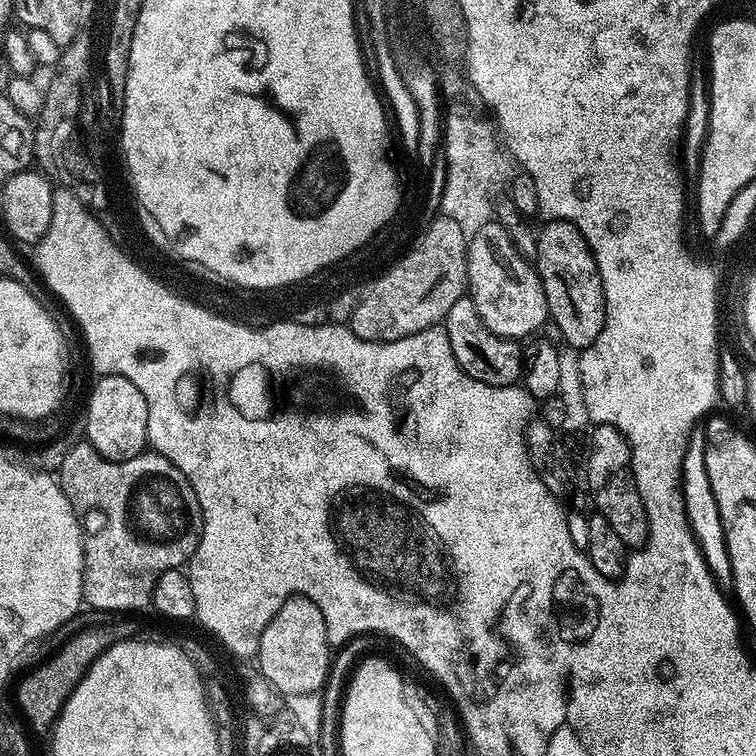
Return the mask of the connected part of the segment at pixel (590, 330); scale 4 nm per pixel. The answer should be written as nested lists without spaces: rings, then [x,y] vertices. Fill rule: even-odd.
[[[548,220],[545,225],[544,229],[541,230],[540,228],[539,231],[536,232],[537,252],[534,259],[534,267],[540,276],[540,281],[544,287],[551,323],[556,324],[558,326],[558,330],[562,330],[562,334],[564,335],[564,344],[567,345],[567,347],[575,350],[587,350],[598,338],[598,334],[601,330],[604,329],[604,283],[600,277],[600,271],[596,265],[596,259],[594,258],[594,254],[590,250],[590,246],[586,242],[584,235],[582,235],[569,220]]]

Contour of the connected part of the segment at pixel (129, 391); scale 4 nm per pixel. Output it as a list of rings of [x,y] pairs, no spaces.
[[[101,376],[88,396],[86,440],[108,460],[129,460],[149,447],[148,407],[142,390],[121,376]]]

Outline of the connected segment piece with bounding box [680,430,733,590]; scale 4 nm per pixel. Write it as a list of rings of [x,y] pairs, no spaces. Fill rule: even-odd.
[[[693,431],[692,435],[688,438],[686,452],[682,458],[680,489],[682,490],[688,525],[694,534],[697,546],[700,547],[701,554],[704,556],[709,574],[711,574],[720,589],[731,589],[733,587],[732,567],[730,566],[728,551],[726,550],[726,538],[722,530],[722,518],[718,514],[718,502],[714,502],[714,490],[710,490],[710,477],[706,475],[703,431]]]

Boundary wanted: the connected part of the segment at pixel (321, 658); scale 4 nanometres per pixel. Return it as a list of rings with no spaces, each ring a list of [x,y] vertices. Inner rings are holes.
[[[289,596],[270,618],[260,635],[258,667],[275,691],[286,695],[304,694],[312,688],[323,689],[330,665],[330,645],[326,618],[310,598]]]

